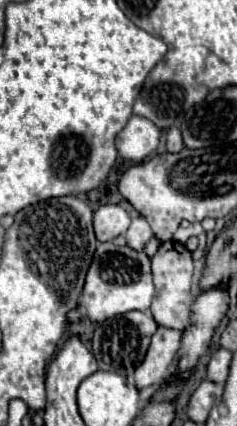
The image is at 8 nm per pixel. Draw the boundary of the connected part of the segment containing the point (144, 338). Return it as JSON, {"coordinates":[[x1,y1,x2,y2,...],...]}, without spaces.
{"coordinates":[[128,311,124,315,116,315,106,319,102,325,96,327,92,339,92,351,102,371,116,371,120,375,132,375,134,369,142,363,146,349,150,345,150,337,158,329,150,311]]}

